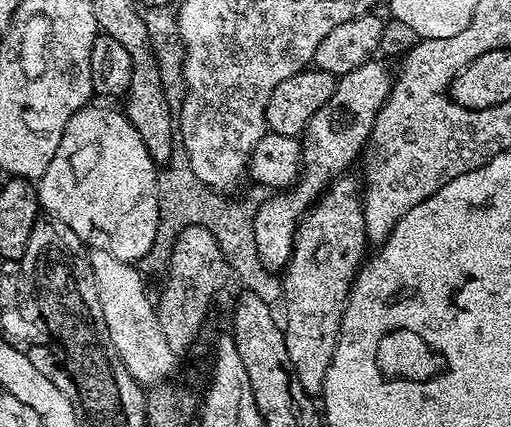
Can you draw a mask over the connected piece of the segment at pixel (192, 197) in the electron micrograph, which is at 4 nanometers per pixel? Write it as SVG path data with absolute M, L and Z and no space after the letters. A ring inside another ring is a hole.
M187 163L173 164L158 177L158 207L160 208L160 222L158 231L154 235L154 243L150 243L150 251L138 262L139 268L145 274L163 274L168 268L168 260L176 242L176 236L186 227L201 225L206 227L218 239L220 249L228 261L229 270L244 284L243 288L249 293L258 295L258 299L269 303L276 303L282 297L282 281L273 270L267 269L258 255L258 247L254 243L254 227L252 217L256 214L257 203L265 200L263 188L253 188L253 201L227 201L227 196L221 195L202 183L194 175L194 171Z

